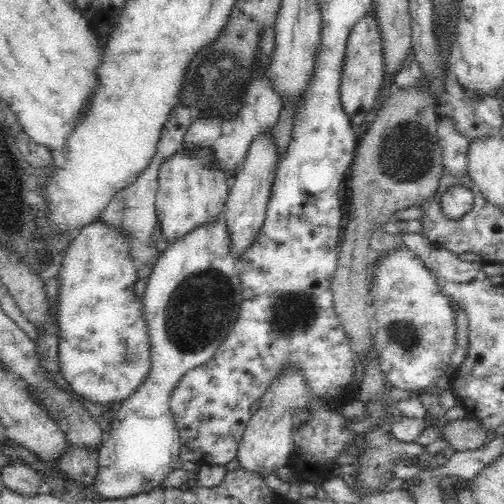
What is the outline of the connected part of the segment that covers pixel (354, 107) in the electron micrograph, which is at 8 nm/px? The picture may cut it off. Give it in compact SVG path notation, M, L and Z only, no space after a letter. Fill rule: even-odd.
M367 14L351 28L342 58L340 78L340 103L344 107L346 118L350 119L350 125L353 127L366 118L372 106L376 106L385 79L384 71L382 71L382 35L380 35L375 16Z

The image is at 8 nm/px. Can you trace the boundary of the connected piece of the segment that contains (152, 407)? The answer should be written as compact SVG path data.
M222 214L213 221L214 224L196 228L162 251L146 279L140 305L142 317L146 321L146 339L150 345L150 370L146 372L146 378L134 388L134 392L130 392L130 396L120 402L121 406L115 412L108 431L110 438L98 450L98 475L91 484L96 499L120 500L148 492L158 487L182 464L180 434L169 404L171 392L186 372L208 362L214 356L238 320L243 298L240 277L234 271L236 261L230 253L230 235Z

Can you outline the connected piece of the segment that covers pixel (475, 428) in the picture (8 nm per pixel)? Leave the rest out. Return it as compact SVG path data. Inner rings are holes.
M464 416L450 423L437 421L440 435L454 451L474 451L484 448L490 441L490 433L476 420Z

